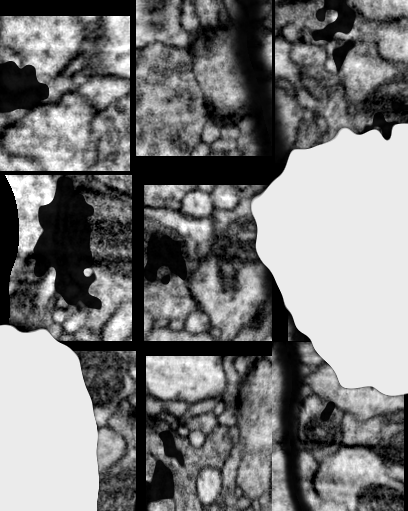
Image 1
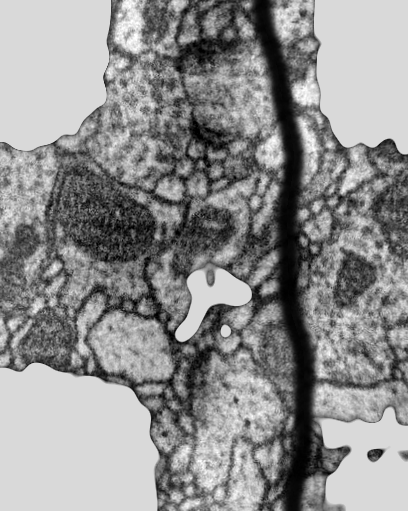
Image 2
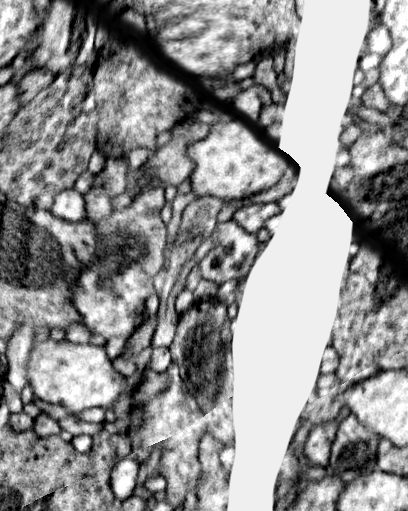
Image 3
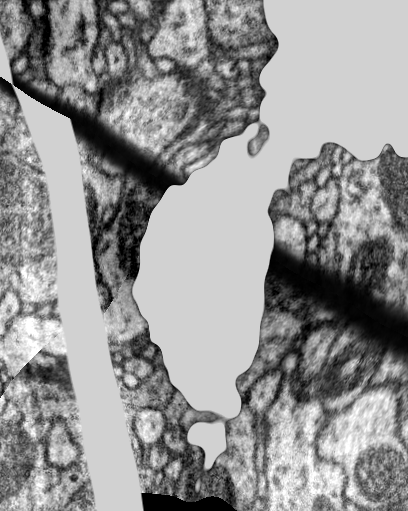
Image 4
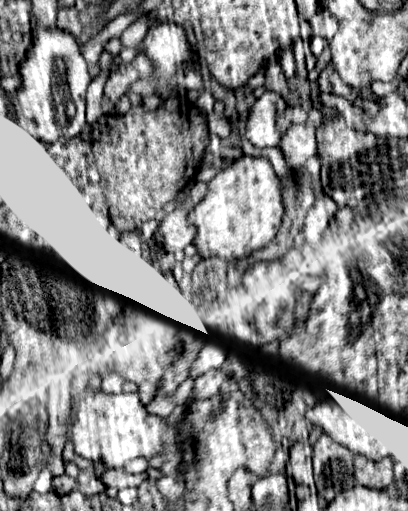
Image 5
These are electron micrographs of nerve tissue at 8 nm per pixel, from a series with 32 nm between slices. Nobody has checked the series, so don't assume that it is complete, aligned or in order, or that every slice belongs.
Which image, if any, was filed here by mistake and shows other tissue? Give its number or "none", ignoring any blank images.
none

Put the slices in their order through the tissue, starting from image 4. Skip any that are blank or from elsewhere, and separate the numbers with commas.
4, 1, 2, 3, 5

